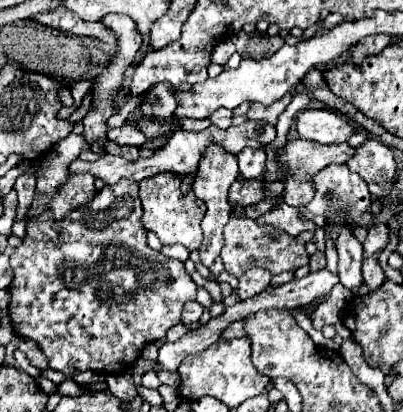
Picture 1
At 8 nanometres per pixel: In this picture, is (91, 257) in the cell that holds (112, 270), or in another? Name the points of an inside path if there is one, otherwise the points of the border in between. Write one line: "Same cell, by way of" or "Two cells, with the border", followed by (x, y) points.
Same cell, by way of (98, 270)

